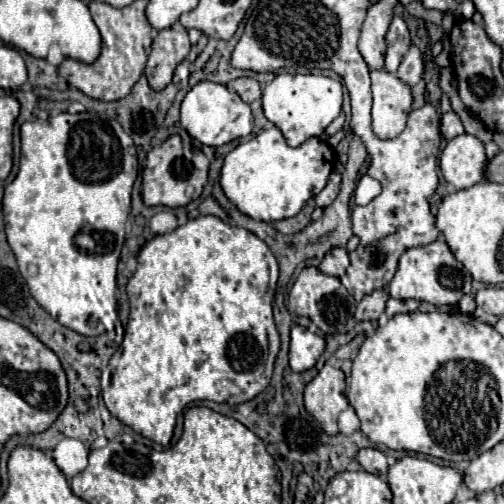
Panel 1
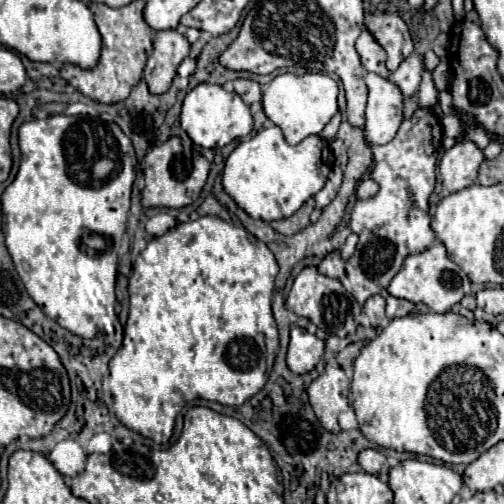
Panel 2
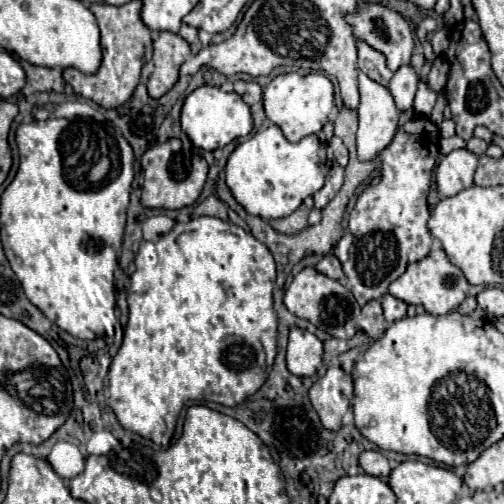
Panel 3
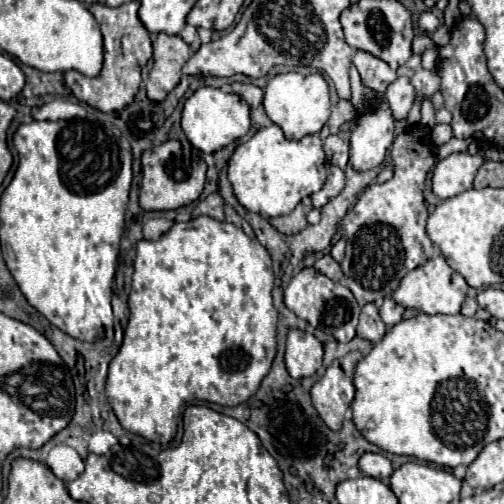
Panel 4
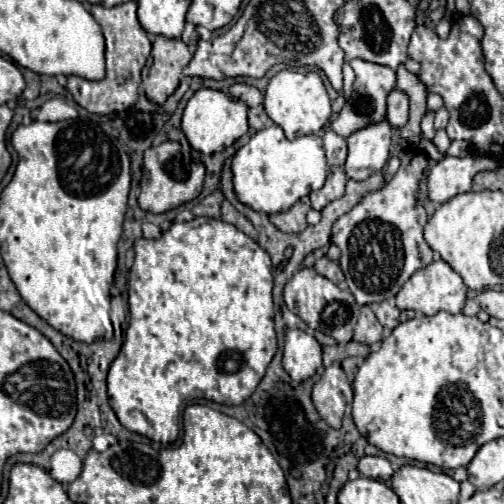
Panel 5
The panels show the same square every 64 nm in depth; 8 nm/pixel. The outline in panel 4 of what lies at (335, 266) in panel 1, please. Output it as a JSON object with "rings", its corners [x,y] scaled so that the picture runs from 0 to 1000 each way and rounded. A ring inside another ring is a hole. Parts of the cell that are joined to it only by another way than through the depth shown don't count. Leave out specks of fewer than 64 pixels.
{"rings":[[[655,504],[639,508],[639,512],[623,524],[623,532],[627,532],[635,544],[651,548],[655,556],[663,556],[663,560],[675,560],[675,556],[683,552],[683,544],[679,544],[679,536],[675,536],[675,524],[671,524]]]}

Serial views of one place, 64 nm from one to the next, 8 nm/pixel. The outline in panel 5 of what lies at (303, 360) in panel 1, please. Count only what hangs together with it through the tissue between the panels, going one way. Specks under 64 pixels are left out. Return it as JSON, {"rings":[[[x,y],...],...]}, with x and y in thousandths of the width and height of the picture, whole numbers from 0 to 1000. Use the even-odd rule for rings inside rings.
{"rings":[[[571,655],[560,722],[575,750],[587,758],[619,750],[639,726],[639,687],[603,655]]]}

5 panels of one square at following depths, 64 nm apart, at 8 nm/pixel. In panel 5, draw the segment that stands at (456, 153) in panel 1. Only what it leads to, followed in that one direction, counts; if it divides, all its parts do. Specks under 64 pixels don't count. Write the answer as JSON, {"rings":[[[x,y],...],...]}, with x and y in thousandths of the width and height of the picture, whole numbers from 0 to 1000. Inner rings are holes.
{"rings":[[[952,306],[921,313],[885,310],[873,321],[865,321],[865,329],[857,329],[849,341],[849,389],[861,405],[881,405],[905,385],[929,381],[937,369],[937,349],[984,333],[984,317]]]}

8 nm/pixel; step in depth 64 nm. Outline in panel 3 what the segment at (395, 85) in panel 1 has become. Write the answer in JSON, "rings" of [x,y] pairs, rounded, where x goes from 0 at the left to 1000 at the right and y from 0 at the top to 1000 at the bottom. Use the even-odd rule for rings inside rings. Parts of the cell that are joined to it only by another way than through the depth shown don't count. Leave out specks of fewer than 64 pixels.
{"rings":[[[710,143],[710,175],[714,175],[714,206],[710,206],[710,262],[706,262],[706,306],[710,317],[734,321],[746,317],[750,306],[778,282],[790,254],[790,214],[778,198],[770,175],[734,159],[726,147]]]}

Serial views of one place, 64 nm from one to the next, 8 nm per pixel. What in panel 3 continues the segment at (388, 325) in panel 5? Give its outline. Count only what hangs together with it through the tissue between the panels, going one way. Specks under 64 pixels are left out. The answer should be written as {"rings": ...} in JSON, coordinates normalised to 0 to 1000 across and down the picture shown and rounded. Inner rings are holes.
{"rings":[[[766,583],[766,587],[758,591],[762,631],[766,631],[774,643],[786,639],[786,635],[794,635],[794,631],[802,631],[802,627],[806,627],[806,611],[810,611],[806,599],[798,599],[798,595],[790,595],[790,591],[774,587],[774,583]]]}

